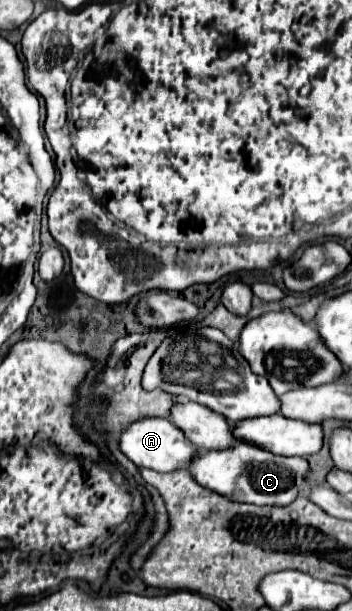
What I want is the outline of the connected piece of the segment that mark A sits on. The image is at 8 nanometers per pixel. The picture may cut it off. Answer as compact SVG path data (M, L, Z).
M143 417L139 421L133 421L119 437L119 449L131 459L137 467L147 467L155 471L173 471L183 469L189 463L189 457L197 451L185 435L167 419L163 417Z

